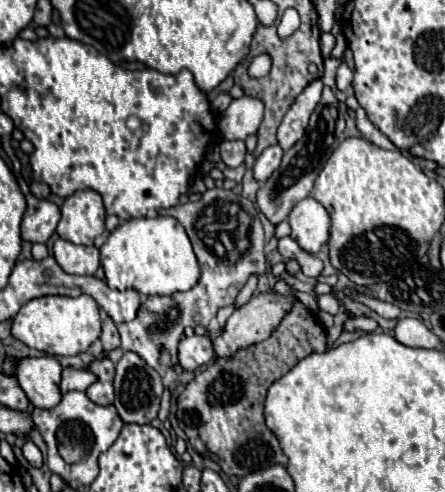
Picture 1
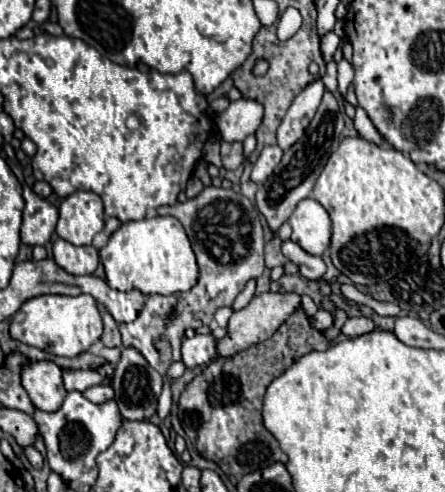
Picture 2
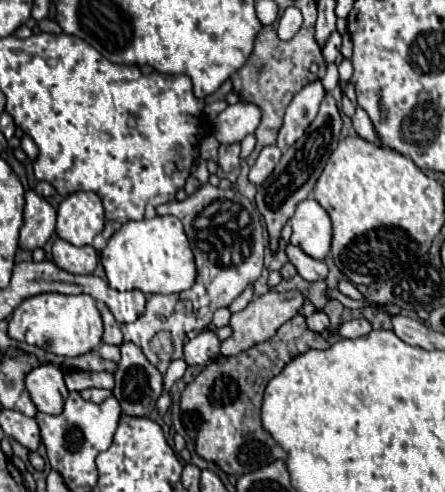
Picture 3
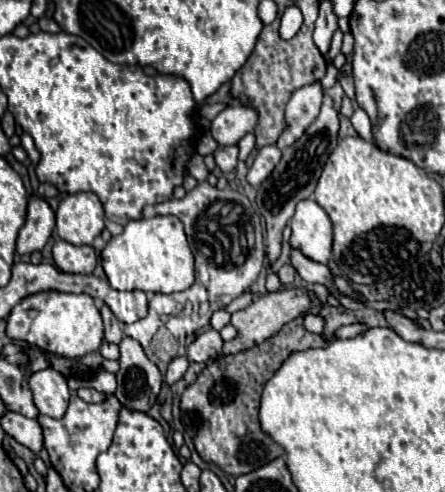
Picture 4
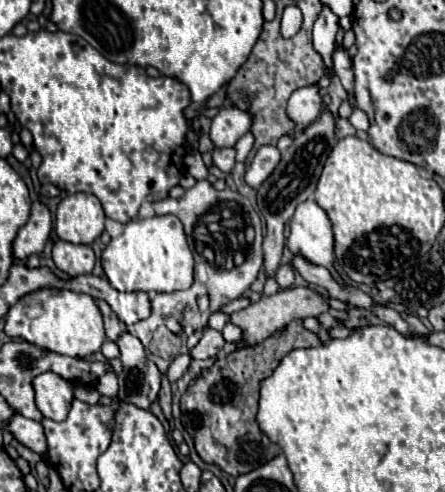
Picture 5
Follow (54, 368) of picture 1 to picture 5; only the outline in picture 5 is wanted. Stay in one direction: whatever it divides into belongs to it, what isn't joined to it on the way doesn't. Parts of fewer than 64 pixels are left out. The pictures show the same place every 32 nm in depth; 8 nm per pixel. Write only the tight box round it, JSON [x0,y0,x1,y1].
[32,372,72,420]

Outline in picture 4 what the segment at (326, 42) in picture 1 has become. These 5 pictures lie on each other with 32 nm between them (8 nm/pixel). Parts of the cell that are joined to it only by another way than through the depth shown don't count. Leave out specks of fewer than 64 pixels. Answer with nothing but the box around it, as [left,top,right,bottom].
[325,30,343,63]

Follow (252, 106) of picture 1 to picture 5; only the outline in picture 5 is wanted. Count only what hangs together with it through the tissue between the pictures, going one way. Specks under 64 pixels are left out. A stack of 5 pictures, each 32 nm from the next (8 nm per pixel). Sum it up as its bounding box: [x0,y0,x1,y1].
[210,106,254,148]

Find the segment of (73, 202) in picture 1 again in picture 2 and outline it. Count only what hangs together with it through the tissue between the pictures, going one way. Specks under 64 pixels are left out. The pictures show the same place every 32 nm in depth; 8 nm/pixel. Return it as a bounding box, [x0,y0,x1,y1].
[56,190,104,244]

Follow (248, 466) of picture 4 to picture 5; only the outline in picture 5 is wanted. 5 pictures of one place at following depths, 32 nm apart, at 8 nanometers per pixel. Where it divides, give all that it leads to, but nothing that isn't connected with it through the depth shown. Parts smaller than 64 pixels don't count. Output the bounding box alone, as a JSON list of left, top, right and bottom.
[184,320,322,476]

